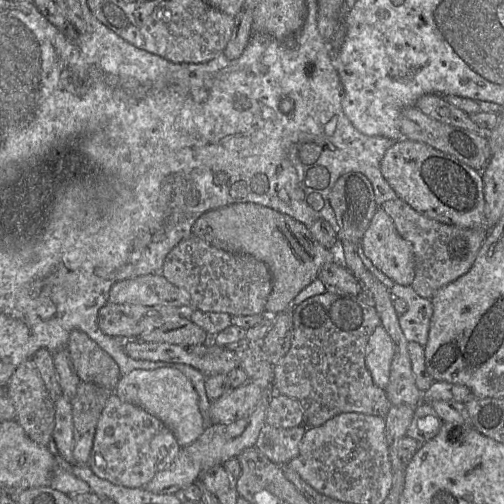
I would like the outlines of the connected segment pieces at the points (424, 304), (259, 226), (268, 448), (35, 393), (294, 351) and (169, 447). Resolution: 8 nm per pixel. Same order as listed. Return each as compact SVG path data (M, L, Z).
M395 283L389 289L394 298L401 298L407 303L407 310L399 315L399 325L408 342L417 342L424 346L429 335L433 305L430 299L418 295L411 286Z
M251 202L230 204L204 213L195 222L193 234L225 251L251 255L269 267L272 291L265 305L265 313L270 316L285 311L293 299L318 278L325 264L334 261L343 264L342 243L337 242L334 250L329 250L312 236L303 223Z
M266 424L260 431L255 447L271 462L284 465L295 458L307 427L278 428Z
M31 358L18 366L5 386L15 408L15 421L21 425L32 441L47 446L52 454L57 454L56 444L52 437L55 427L55 402L51 399Z
M324 292L292 308L292 342L287 354L274 366L274 393L297 400L310 398L322 406L342 413L356 412L385 417L391 408L383 389L376 386L366 366L366 347L370 336L380 325L374 306L365 304L358 296Z
M113 391L99 418L88 466L96 476L115 485L127 488L144 487L156 473L173 462L180 449L175 435L160 419L139 406L123 401Z

